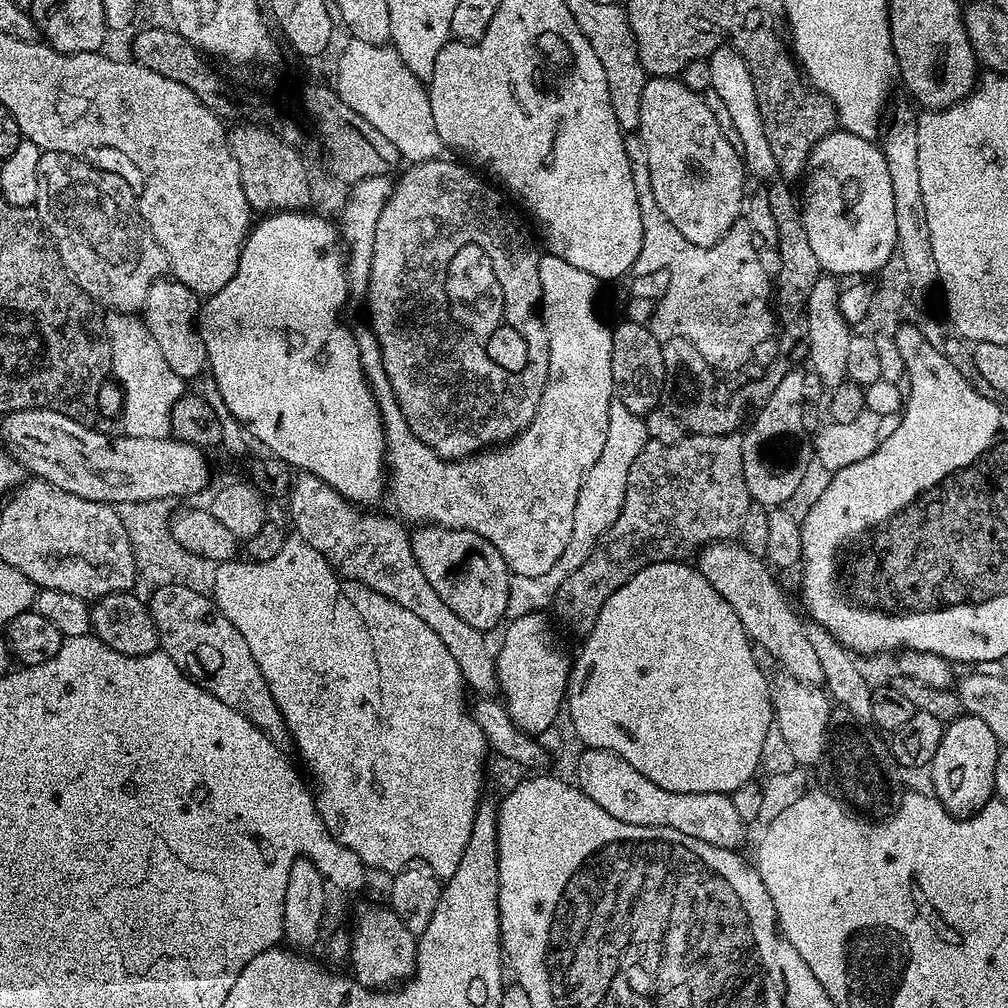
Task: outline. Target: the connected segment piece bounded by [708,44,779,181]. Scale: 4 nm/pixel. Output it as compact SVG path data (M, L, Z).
M723 44L716 48L708 58L711 66L711 91L725 103L734 126L738 129L740 152L744 161L745 171L752 177L764 181L773 179L779 168L771 147L766 139L765 128L762 126L761 112L758 110L757 92L754 90L753 78L748 63L731 45Z

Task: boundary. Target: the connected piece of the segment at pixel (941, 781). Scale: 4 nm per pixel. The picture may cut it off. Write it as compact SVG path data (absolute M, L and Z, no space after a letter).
M962 714L957 720L947 721L938 754L934 754L930 765L932 788L937 800L951 816L967 818L981 812L988 801L993 799L994 766L1002 751L994 733L982 718Z

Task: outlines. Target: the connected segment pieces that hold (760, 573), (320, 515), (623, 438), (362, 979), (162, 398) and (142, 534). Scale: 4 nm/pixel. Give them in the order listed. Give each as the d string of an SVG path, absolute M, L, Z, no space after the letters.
M721 542L700 549L698 567L706 582L710 582L710 586L714 586L714 590L718 590L726 602L730 602L734 614L738 614L738 622L742 622L753 645L760 647L761 644L784 667L781 669L787 675L807 684L824 684L822 667L806 638L805 621L800 620L799 611L796 613L788 605L783 590L772 577L773 569L761 557L750 554L750 550L746 550L739 542Z
M307 471L293 479L292 491L288 493L286 503L288 503L289 510L292 511L292 524L296 527L293 528L295 535L323 554L326 562L330 562L330 566L335 568L343 579L355 580L357 584L365 584L370 590L406 606L406 610L410 610L412 614L418 614L418 618L422 618L422 622L426 622L426 626L430 626L430 630L434 630L434 634L438 634L438 638L442 638L442 642L446 642L446 650L450 650L450 654L454 654L454 662L458 662L465 685L471 691L473 688L479 697L497 695L500 683L496 677L496 658L493 649L488 649L488 644L484 641L487 640L485 633L474 630L474 626L462 622L462 618L458 618L458 614L454 614L454 610L450 610L450 606L446 606L446 602L442 602L442 598L438 598L434 586L430 586L430 582L426 582L426 574L422 574L422 566L418 566L418 562L414 558L409 529L399 528L388 516L371 516L368 513L371 511L361 511L357 505L345 500L339 492L334 491L326 482L322 482L322 478Z
M613 399L610 402L610 422L606 430L606 446L602 446L602 454L598 454L598 462L590 466L586 478L582 482L582 490L578 490L578 506L574 514L574 530L570 530L570 542L566 542L566 550L562 550L562 558L546 570L546 574L537 576L513 575L510 582L510 598L508 599L508 616L521 616L531 612L544 612L556 597L558 586L594 550L594 546L614 526L618 514L622 510L622 502L626 498L626 478L630 478L630 466L634 466L634 458L642 454L650 437L645 424L645 417L638 414L630 414L622 402Z
M391 907L362 909L356 916L356 925L350 928L351 975L367 988L388 990L399 985L415 973L417 939L402 926L402 918Z
M109 311L104 316L104 326L108 330L112 351L111 375L124 391L123 435L134 438L171 437L170 410L174 402L178 402L178 398L185 395L185 380L170 368L166 358L162 358L158 342L154 342L150 330L139 315Z
M152 499L140 503L126 503L115 507L116 513L126 528L130 538L131 550L135 554L137 579L141 585L161 588L164 585L182 585L204 595L214 590L217 561L204 559L200 555L190 554L174 540L169 528L171 503L164 499Z

